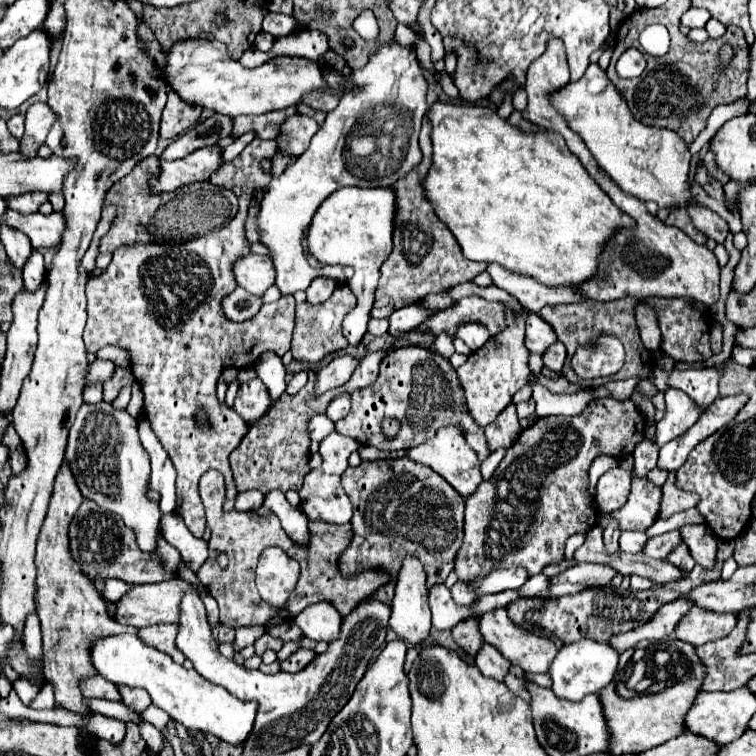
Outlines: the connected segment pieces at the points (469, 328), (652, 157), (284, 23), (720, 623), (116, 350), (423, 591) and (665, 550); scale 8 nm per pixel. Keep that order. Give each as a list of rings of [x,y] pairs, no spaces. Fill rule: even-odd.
[[[466,323],[458,329],[456,337],[460,337],[472,351],[478,351],[478,347],[482,347],[490,339],[490,333],[480,323]]]
[[[590,63],[584,77],[578,81],[568,81],[566,87],[550,93],[550,103],[560,111],[568,127],[582,137],[586,147],[590,149],[596,163],[608,173],[608,177],[628,195],[638,197],[640,201],[654,201],[658,207],[686,207],[690,197],[690,185],[688,185],[688,171],[690,171],[690,151],[688,145],[670,129],[654,129],[638,123],[628,105],[626,99],[618,95],[618,87],[614,87],[606,75],[606,71],[598,63]]]
[[[272,11],[266,13],[266,17],[262,21],[262,31],[276,35],[276,37],[290,35],[292,31],[296,31],[296,27],[298,27],[298,21],[294,17],[288,17],[282,13],[272,13]]]
[[[692,607],[688,615],[678,623],[676,637],[680,641],[686,641],[698,647],[708,641],[726,637],[736,627],[736,623],[738,623],[736,615],[702,611],[700,607]]]
[[[112,345],[112,347],[102,347],[102,349],[98,351],[98,357],[110,359],[110,361],[114,361],[116,365],[122,365],[122,367],[130,367],[130,353],[128,353],[128,349],[124,349],[124,347],[116,347],[116,345]]]
[[[408,557],[402,563],[398,581],[396,581],[396,595],[392,601],[392,615],[390,615],[390,629],[402,637],[408,645],[418,647],[426,641],[432,629],[430,619],[430,607],[428,607],[428,587],[426,587],[426,573],[422,569],[422,563],[416,557]]]
[[[664,533],[658,537],[649,538],[642,553],[654,559],[666,559],[666,555],[670,555],[670,551],[678,545],[678,533]]]

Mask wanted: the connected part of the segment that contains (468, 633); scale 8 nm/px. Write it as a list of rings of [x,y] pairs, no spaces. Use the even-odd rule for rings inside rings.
[[[472,615],[464,621],[460,621],[458,625],[452,627],[452,639],[470,655],[470,657],[476,657],[478,651],[482,649],[482,645],[486,643],[482,639],[482,633],[478,631],[478,619],[480,615]]]

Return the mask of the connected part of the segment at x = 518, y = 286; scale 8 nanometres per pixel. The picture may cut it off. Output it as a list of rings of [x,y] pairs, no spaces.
[[[488,263],[486,269],[494,281],[496,287],[508,291],[512,297],[516,297],[520,303],[526,303],[526,307],[532,313],[538,313],[544,305],[560,305],[560,303],[578,303],[578,301],[588,301],[588,297],[580,291],[560,291],[560,289],[550,289],[544,287],[542,283],[530,279],[530,277],[520,277],[498,263]]]

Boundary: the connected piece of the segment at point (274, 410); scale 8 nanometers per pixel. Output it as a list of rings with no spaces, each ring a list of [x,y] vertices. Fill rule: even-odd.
[[[386,351],[368,353],[360,361],[358,369],[354,371],[352,379],[346,385],[338,389],[330,389],[322,395],[316,395],[316,381],[318,381],[316,371],[306,369],[308,373],[306,387],[298,395],[286,395],[286,393],[280,395],[280,399],[274,401],[270,411],[250,427],[250,431],[244,435],[240,445],[232,451],[230,467],[238,491],[248,491],[248,489],[258,489],[262,493],[268,493],[272,489],[278,489],[282,493],[286,493],[288,489],[298,491],[302,479],[310,471],[310,435],[306,431],[306,423],[310,421],[310,417],[318,413],[326,413],[326,407],[330,399],[334,399],[334,395],[342,395],[342,391],[354,393],[356,389],[370,387],[370,383],[378,379],[378,367],[382,363],[382,355],[386,355]]]

